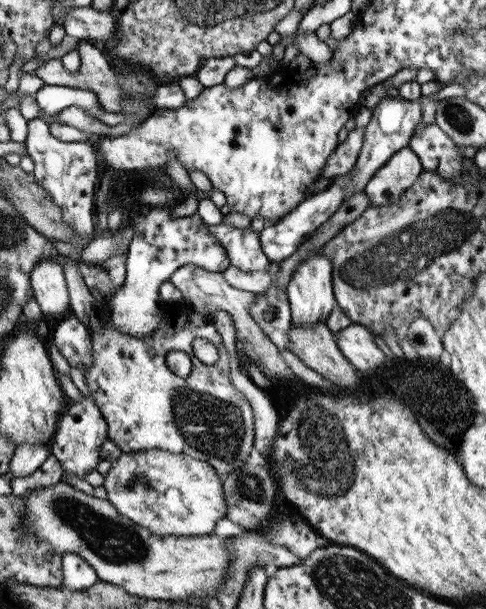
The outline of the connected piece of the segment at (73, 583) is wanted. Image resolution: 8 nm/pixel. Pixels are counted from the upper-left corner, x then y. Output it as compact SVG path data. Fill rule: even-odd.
M64 554L61 556L62 573L64 581L61 587L66 588L71 593L86 591L92 587L99 577L83 558L76 554Z

